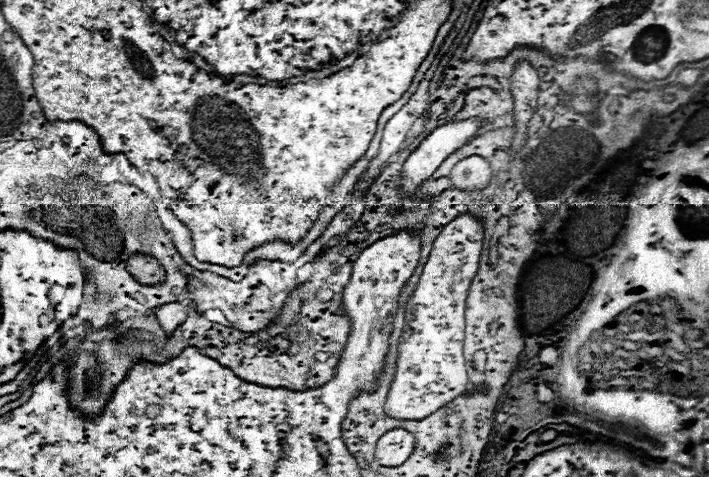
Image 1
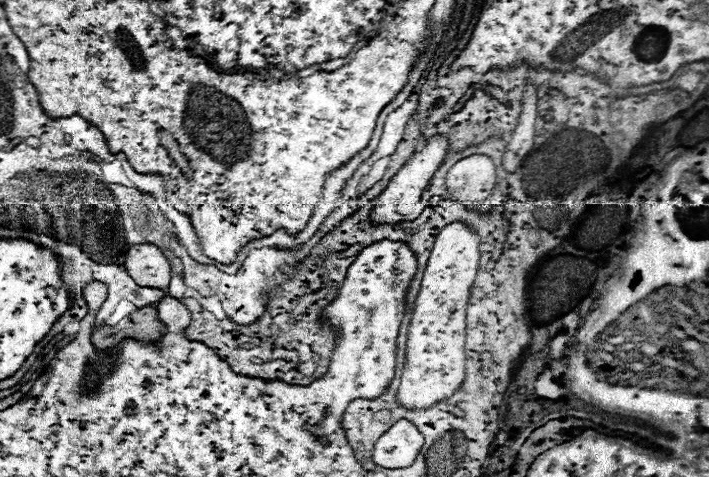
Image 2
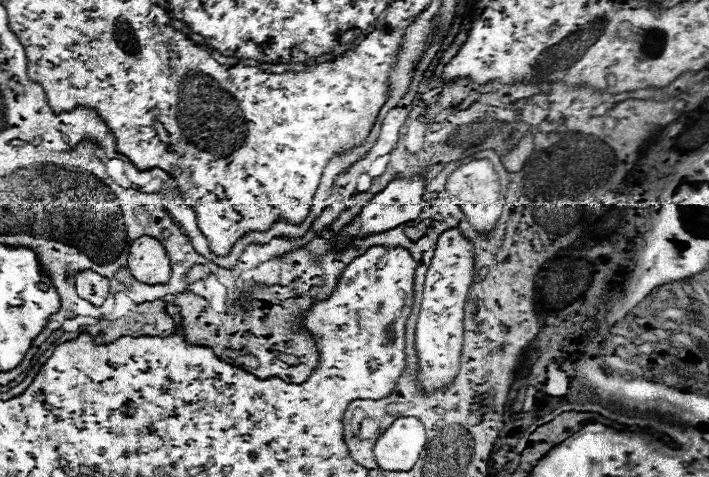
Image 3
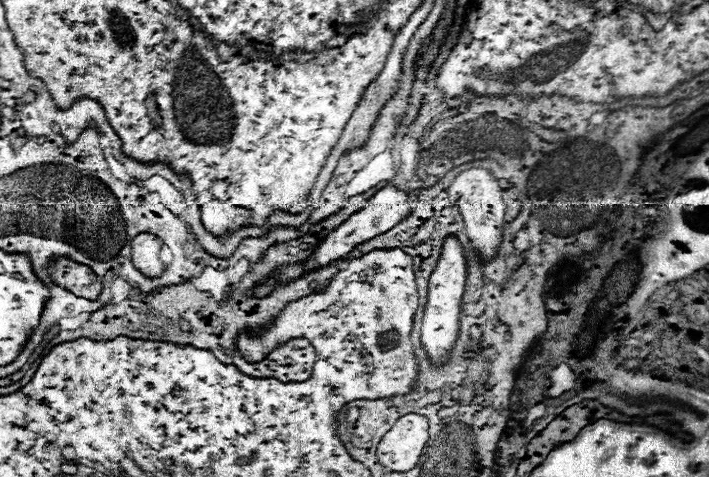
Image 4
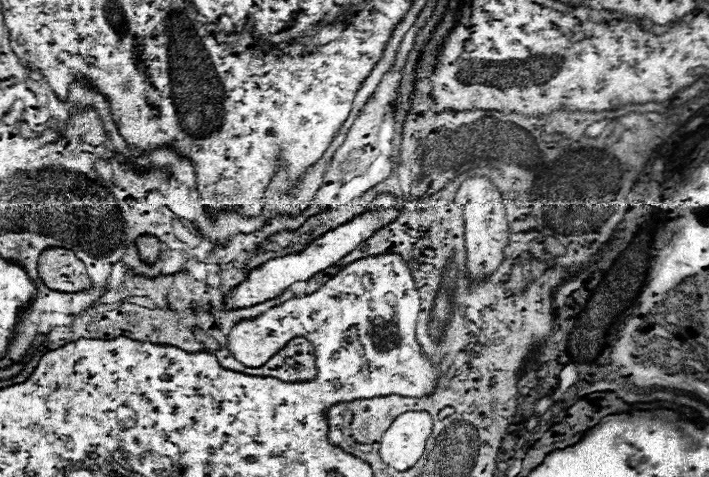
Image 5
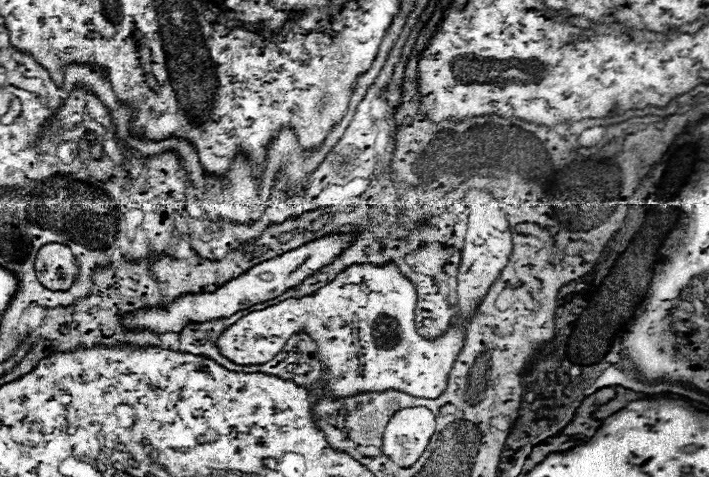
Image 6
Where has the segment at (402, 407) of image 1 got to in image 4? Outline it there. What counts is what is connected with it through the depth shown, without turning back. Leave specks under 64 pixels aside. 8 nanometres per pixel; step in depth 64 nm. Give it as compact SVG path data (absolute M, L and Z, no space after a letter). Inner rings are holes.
M446 238L442 256L436 264L436 270L430 276L430 292L428 292L428 304L424 310L422 318L422 344L430 356L432 362L442 362L446 360L458 332L458 318L460 318L460 302L464 294L464 284L466 284L466 260L462 246L456 238Z

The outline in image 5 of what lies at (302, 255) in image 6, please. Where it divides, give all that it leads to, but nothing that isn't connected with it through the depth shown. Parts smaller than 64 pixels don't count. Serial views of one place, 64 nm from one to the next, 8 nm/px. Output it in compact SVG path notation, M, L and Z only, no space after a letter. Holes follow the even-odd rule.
M384 196L384 198L376 198L380 202L380 210L372 210L372 212L366 212L358 218L354 218L352 222L348 224L342 224L338 226L336 230L330 230L326 232L324 236L312 240L302 252L296 252L296 254L286 254L282 258L272 258L268 260L266 264L254 268L234 290L230 290L226 296L224 296L224 308L244 308L244 306L254 306L254 304L260 304L260 302L266 302L270 298L276 298L280 296L288 286L292 286L294 282L298 280L308 280L312 278L316 272L320 270L326 270L328 266L336 264L340 258L344 258L348 252L352 252L362 240L370 238L374 234L374 230L378 230L380 226L392 222L398 214L398 206L394 202L394 198L390 196Z

